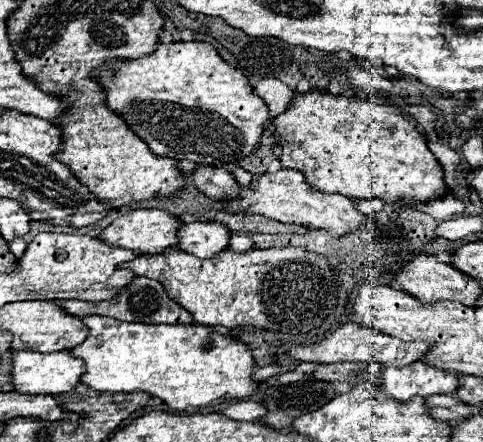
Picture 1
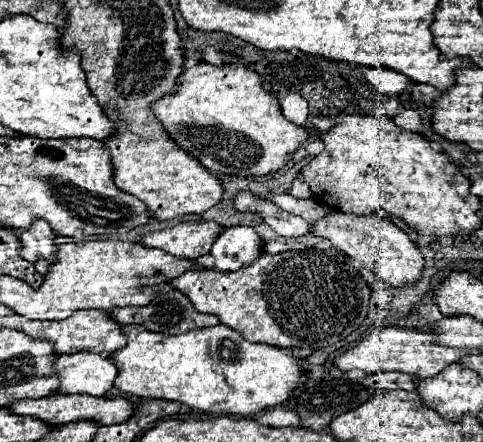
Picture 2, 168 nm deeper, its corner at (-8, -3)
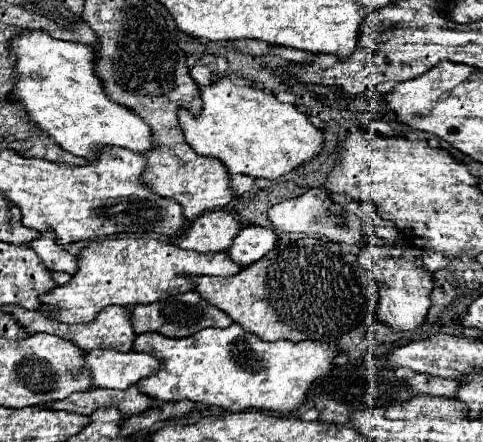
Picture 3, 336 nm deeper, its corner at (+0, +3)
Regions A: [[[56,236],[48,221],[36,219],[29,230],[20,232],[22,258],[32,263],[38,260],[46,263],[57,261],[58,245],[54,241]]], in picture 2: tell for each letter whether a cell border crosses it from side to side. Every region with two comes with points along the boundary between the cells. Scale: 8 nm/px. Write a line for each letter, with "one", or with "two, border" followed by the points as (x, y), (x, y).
A: one

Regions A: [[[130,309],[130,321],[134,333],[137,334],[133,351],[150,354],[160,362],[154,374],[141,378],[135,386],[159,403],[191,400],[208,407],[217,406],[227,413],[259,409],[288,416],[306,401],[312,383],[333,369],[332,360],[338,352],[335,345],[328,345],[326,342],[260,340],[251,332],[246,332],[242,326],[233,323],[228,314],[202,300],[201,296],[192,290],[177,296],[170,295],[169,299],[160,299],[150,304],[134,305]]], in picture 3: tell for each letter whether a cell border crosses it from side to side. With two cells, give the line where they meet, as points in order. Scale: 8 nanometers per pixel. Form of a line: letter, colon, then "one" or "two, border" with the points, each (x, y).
A: two, border (232, 323), (223, 327), (203, 327), (183, 337), (170, 337), (157, 331), (137, 334)

